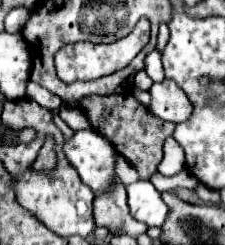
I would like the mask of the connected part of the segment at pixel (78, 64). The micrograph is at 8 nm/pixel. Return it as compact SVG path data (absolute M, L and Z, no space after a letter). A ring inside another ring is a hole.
M145 17L138 20L136 28L112 42L112 44L92 44L92 42L76 42L76 44L68 44L64 48L60 48L56 52L56 72L58 78L64 82L76 82L76 80L96 80L100 76L112 74L116 70L122 70L124 66L128 66L132 62L132 58L148 44L150 39L150 22Z

